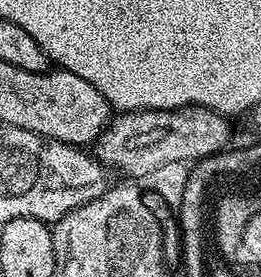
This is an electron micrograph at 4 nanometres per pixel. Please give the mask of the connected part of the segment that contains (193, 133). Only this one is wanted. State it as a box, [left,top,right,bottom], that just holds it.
[92,106,231,180]

